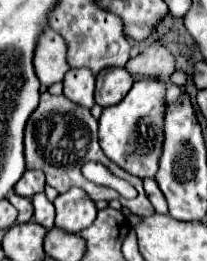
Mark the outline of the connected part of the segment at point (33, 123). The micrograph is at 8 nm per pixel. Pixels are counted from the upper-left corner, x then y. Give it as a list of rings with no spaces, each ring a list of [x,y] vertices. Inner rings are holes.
[[[48,92],[40,94],[40,104],[38,108],[30,114],[28,118],[28,126],[24,132],[24,154],[26,154],[26,168],[40,168],[46,174],[46,184],[50,184],[52,188],[56,188],[58,192],[66,192],[72,186],[82,188],[94,202],[96,200],[122,200],[122,196],[106,186],[98,186],[94,182],[88,182],[80,168],[82,164],[96,160],[102,162],[114,176],[128,180],[136,190],[138,190],[138,198],[130,200],[130,212],[132,214],[140,214],[140,216],[152,216],[156,214],[150,200],[144,194],[142,188],[142,180],[120,170],[120,166],[112,164],[112,160],[108,160],[98,144],[98,122],[94,120],[94,116],[90,114],[90,110],[82,108],[82,106],[74,106],[74,102],[70,102],[64,94],[60,96],[52,96]],[[110,198],[110,200],[108,200]]]

